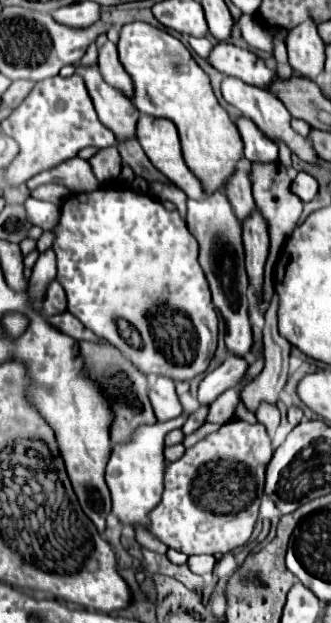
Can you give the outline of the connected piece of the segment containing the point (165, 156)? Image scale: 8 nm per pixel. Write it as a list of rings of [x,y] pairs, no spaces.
[[[142,117],[138,119],[138,129],[136,129],[136,137],[142,143],[142,149],[146,151],[148,159],[154,163],[154,167],[164,173],[176,187],[180,187],[190,199],[202,199],[204,197],[204,187],[202,181],[188,169],[184,157],[182,157],[182,149],[180,149],[180,139],[178,139],[178,131],[176,125],[170,119],[152,119],[152,117]]]

